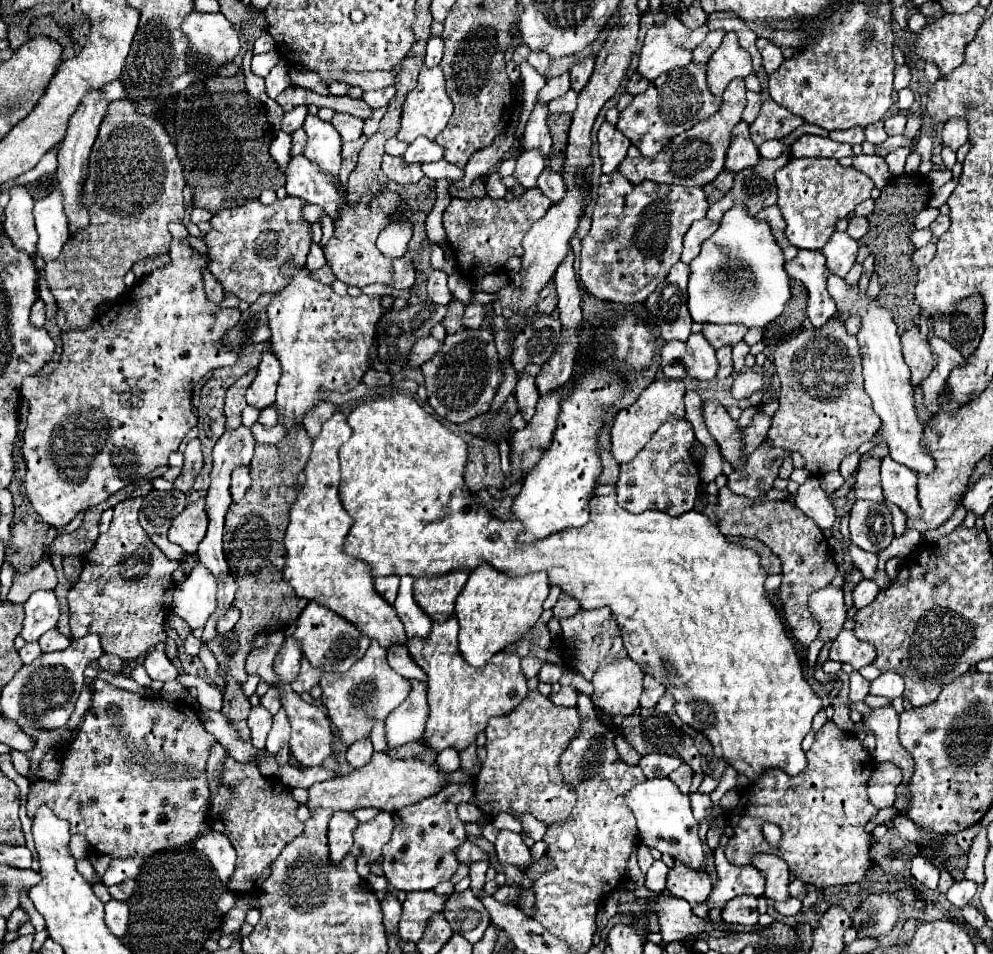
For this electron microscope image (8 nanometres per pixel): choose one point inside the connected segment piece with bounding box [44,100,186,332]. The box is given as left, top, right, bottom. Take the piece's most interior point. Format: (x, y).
(133, 190)

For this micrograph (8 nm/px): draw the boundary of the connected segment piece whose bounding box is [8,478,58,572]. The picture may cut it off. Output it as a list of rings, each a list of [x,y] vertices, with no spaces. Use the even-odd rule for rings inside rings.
[[[14,478],[8,486],[8,490],[14,496],[14,524],[12,524],[12,542],[8,550],[8,562],[18,572],[28,572],[34,564],[44,558],[46,546],[52,544],[52,540],[58,536],[58,530],[42,518],[38,518],[38,512],[30,506],[28,498],[20,492],[22,482]]]

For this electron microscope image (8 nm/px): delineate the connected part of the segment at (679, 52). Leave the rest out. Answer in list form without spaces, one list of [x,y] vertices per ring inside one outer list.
[[[654,26],[646,32],[638,58],[638,72],[652,82],[660,74],[670,72],[676,66],[686,66],[690,60],[692,60],[690,50],[672,44],[666,28]]]

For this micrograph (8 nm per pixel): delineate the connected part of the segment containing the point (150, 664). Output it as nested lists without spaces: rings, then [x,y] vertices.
[[[150,652],[146,658],[144,658],[144,668],[148,672],[148,676],[152,680],[160,680],[160,682],[170,682],[178,676],[176,668],[170,664],[168,656],[164,652]]]

